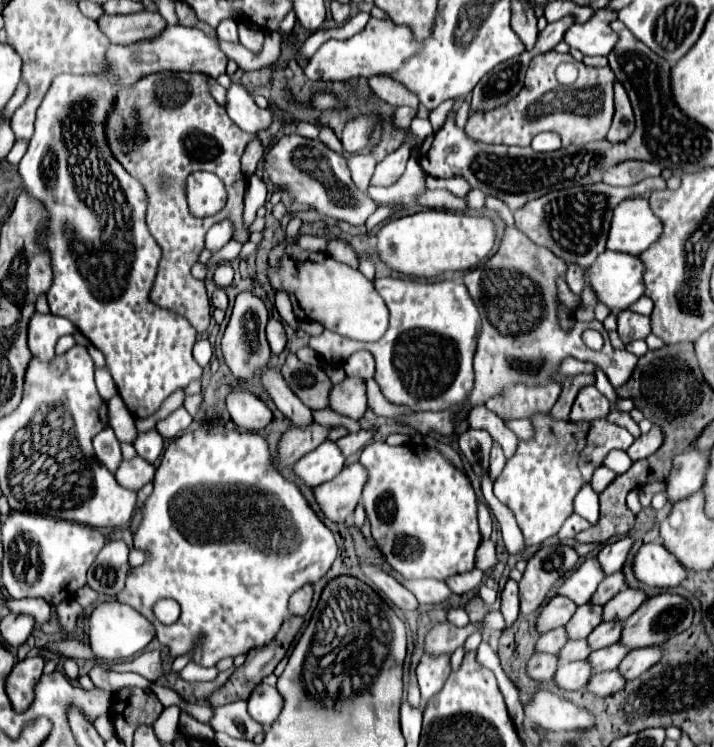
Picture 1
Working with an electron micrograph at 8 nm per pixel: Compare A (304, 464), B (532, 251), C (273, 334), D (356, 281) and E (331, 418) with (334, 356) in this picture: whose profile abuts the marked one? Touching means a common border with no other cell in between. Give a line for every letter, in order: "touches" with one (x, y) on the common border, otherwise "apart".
A: apart
B: touches (478, 336)
C: apart
D: touches (364, 340)
E: apart

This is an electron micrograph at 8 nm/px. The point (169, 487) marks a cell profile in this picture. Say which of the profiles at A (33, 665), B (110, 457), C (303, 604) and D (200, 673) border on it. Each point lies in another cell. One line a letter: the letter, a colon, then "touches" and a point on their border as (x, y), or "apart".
A: apart
B: apart
C: touches (293, 593)
D: touches (203, 665)

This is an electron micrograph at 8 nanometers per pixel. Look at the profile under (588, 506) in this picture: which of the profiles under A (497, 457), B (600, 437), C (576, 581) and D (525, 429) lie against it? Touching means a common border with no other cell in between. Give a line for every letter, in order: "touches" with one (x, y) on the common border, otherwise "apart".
A: apart
B: touches (576, 496)
C: apart
D: apart

